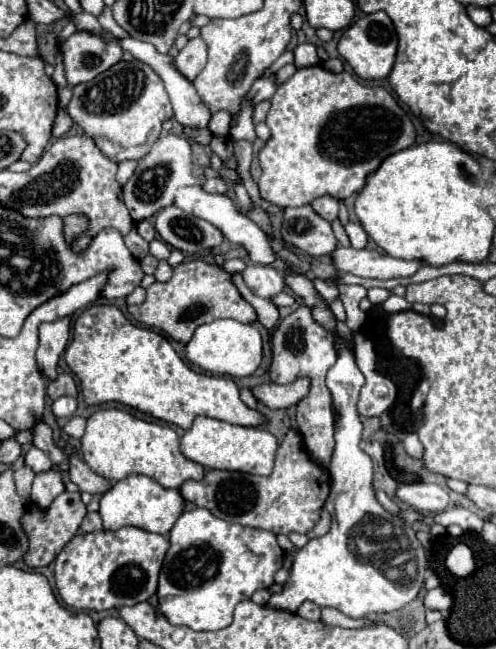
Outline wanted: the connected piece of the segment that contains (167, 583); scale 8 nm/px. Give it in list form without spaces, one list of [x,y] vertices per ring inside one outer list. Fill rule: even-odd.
[[[201,507],[181,513],[173,529],[169,531],[169,541],[171,541],[171,547],[165,555],[165,561],[159,573],[157,609],[171,625],[183,625],[195,631],[219,631],[231,625],[235,605],[239,601],[251,599],[251,595],[257,589],[269,589],[273,585],[275,571],[281,569],[283,565],[283,551],[277,545],[277,539],[273,533],[227,523]]]

